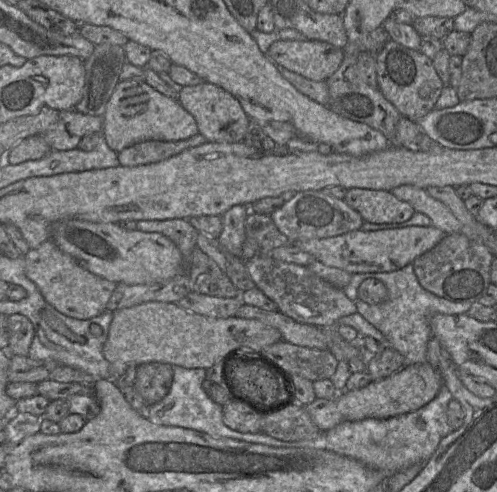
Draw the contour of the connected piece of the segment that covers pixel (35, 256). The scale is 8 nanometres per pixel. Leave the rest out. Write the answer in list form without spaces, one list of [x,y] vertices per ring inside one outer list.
[[[52,239],[23,255],[25,274],[35,283],[44,299],[66,316],[86,320],[106,311],[106,305],[117,283],[95,275],[63,252]]]

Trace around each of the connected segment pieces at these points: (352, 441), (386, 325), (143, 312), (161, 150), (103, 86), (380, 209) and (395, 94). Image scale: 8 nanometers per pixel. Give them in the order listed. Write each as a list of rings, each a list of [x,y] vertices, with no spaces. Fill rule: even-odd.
[[[443,384],[440,391],[439,391],[439,393],[437,394],[437,396],[432,401],[430,401],[428,404],[426,404],[425,406],[421,407],[420,409],[418,409],[416,411],[408,412],[408,413],[405,413],[405,414],[400,414],[400,415],[393,416],[393,417],[386,418],[386,419],[366,418],[366,419],[359,420],[359,421],[343,420],[341,423],[339,423],[335,427],[333,427],[329,430],[326,430],[326,431],[322,431],[314,439],[299,440],[299,441],[286,441],[286,442],[298,443],[298,448],[327,449],[327,450],[335,452],[337,454],[356,459],[356,460],[360,461],[361,463],[363,463],[364,465],[366,465],[370,468],[373,468],[373,469],[376,469],[376,470],[381,470],[381,471],[386,472],[389,475],[392,475],[396,471],[407,468],[411,465],[424,464],[432,456],[432,454],[436,450],[436,448],[437,448],[439,442],[442,440],[442,438],[444,438],[446,435],[451,433],[451,426],[448,423],[448,417],[447,417],[447,407],[448,407],[449,402],[452,400],[452,398],[453,398],[453,396],[452,396],[451,392],[449,391],[448,387],[445,384]],[[419,419],[422,419],[425,422],[425,427],[422,428],[422,429],[420,429],[417,426],[417,421]]]
[[[412,264],[392,272],[352,274],[350,282],[342,290],[355,302],[357,312],[378,329],[386,337],[389,345],[404,357],[405,365],[427,362],[427,344],[432,337],[429,319],[433,314],[464,314],[472,304],[455,303],[425,290],[418,282]],[[372,278],[385,284],[388,295],[385,301],[370,305],[358,299],[358,287],[364,280]]]
[[[145,302],[115,310],[102,353],[109,362],[111,379],[119,377],[129,365],[151,362],[180,366],[185,369],[208,369],[236,348],[263,350],[279,342],[281,333],[256,319],[236,316],[209,318],[168,302]]]
[[[199,133],[178,141],[147,140],[121,150],[117,156],[121,166],[146,165],[168,159],[185,149],[200,146],[206,142],[207,139]]]
[[[102,43],[95,45],[93,53],[84,60],[85,85],[81,100],[75,105],[74,110],[83,114],[103,116],[107,103],[117,85],[126,56],[123,46]]]
[[[350,188],[343,200],[356,210],[365,222],[374,224],[405,222],[415,213],[409,203],[399,200],[385,190]]]
[[[393,40],[375,54],[375,59],[379,89],[403,117],[416,122],[435,109],[444,84],[433,67],[432,59]]]

